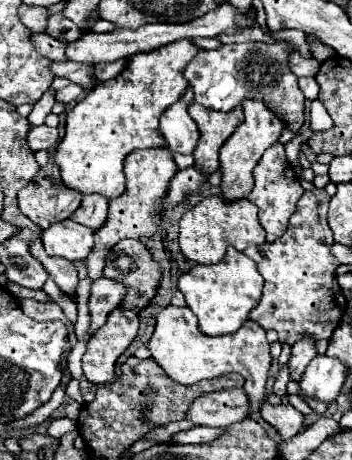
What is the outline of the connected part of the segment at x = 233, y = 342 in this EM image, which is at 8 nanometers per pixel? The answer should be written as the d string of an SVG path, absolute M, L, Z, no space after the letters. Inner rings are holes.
M166 306L156 316L154 334L148 342L148 348L152 350L152 358L162 366L162 370L178 384L196 384L206 378L218 378L228 372L238 372L244 376L246 386L244 392L250 400L250 414L260 410L260 404L266 394L266 380L268 380L268 368L272 364L270 344L266 340L266 330L260 328L260 324L246 320L236 332L224 334L224 336L206 336L198 328L198 320L194 312L188 306Z

